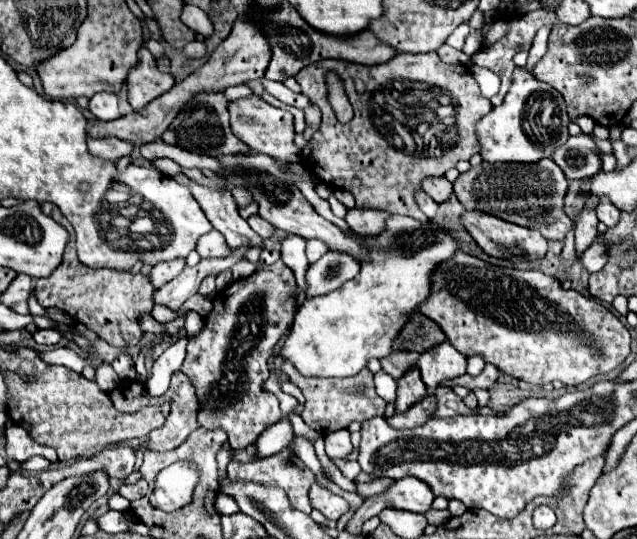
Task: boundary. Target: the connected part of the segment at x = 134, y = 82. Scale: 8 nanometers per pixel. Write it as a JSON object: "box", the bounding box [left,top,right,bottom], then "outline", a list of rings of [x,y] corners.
{"box":[127,50,175,110],"outline":[[[139,50],[139,62],[129,70],[127,96],[133,110],[145,108],[157,96],[169,92],[175,80],[171,74],[161,74],[149,50]]]}

